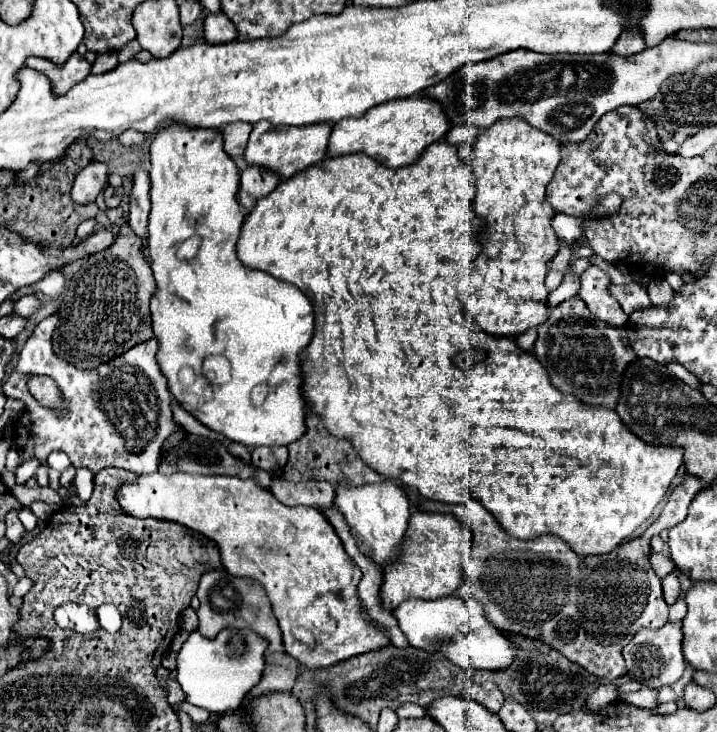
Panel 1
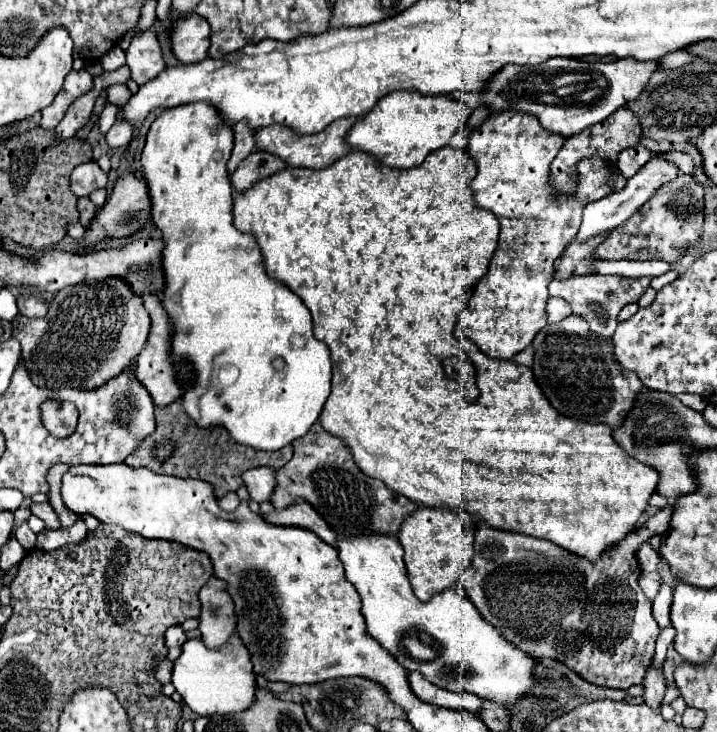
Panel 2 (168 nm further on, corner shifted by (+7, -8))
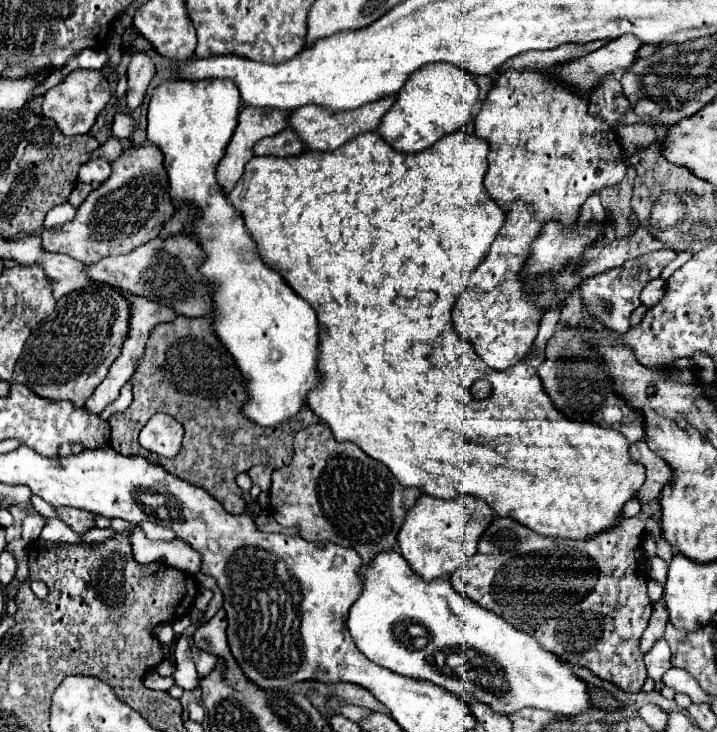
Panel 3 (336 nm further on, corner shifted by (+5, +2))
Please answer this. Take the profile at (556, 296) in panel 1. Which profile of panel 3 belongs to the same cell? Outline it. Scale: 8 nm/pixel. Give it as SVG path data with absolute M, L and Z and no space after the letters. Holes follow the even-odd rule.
M558 308L552 310L552 312L548 312L548 314L542 318L542 322L540 322L540 332L538 332L536 340L534 340L534 348L536 348L536 350L544 350L544 348L546 348L548 340L552 338L552 334L554 334L554 330L556 330L556 326L558 326L558 320L560 320L560 310L558 310Z

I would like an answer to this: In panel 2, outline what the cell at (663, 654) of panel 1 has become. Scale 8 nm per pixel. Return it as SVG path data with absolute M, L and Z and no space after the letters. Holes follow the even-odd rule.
M650 664L646 668L642 688L644 688L644 702L648 706L652 706L652 708L658 708L660 702L662 702L662 698L664 698L664 692L666 692L666 674L664 674L664 668L658 668L658 666Z

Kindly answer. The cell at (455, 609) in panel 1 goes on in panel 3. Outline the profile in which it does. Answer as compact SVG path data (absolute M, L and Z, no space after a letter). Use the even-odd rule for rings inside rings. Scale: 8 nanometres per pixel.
M380 552L370 564L362 564L362 570L362 594L352 604L346 624L360 652L364 652L364 656L372 662L412 680L438 684L458 696L472 696L476 702L490 706L500 716L510 716L520 708L540 708L566 716L578 716L592 706L586 684L568 664L544 650L526 632L520 632L498 614L480 608L456 592L448 578L438 578L432 582L422 580L398 552Z

